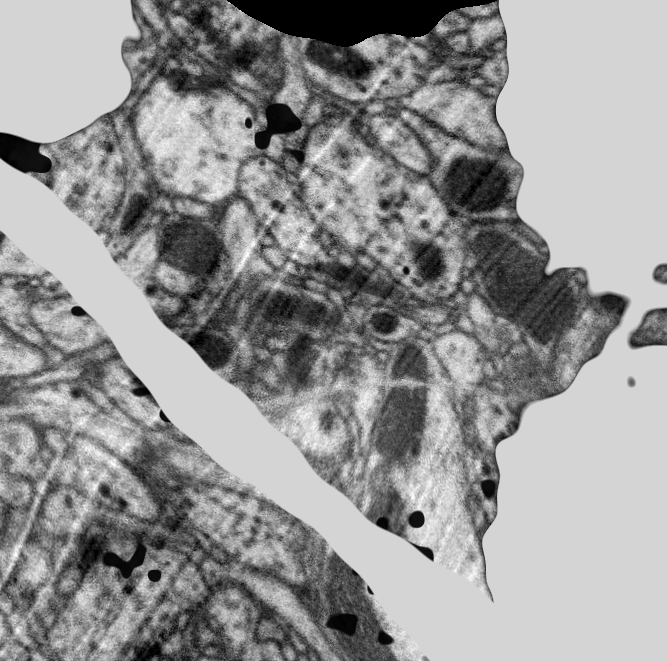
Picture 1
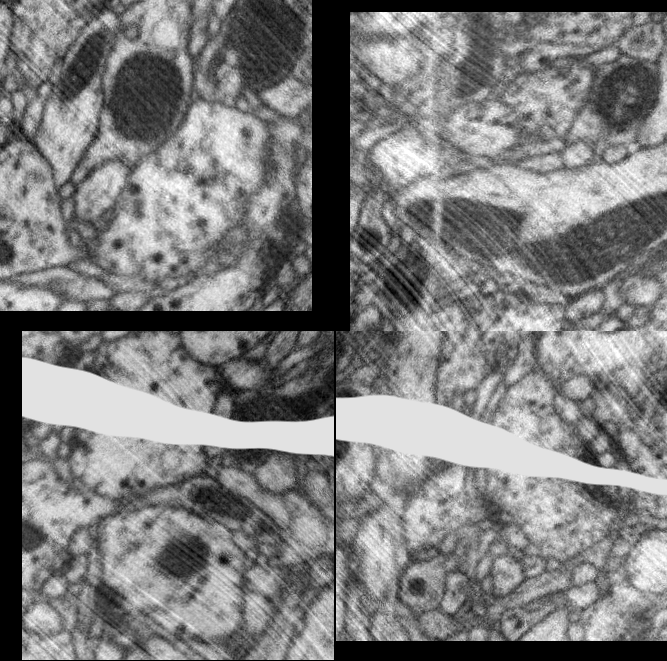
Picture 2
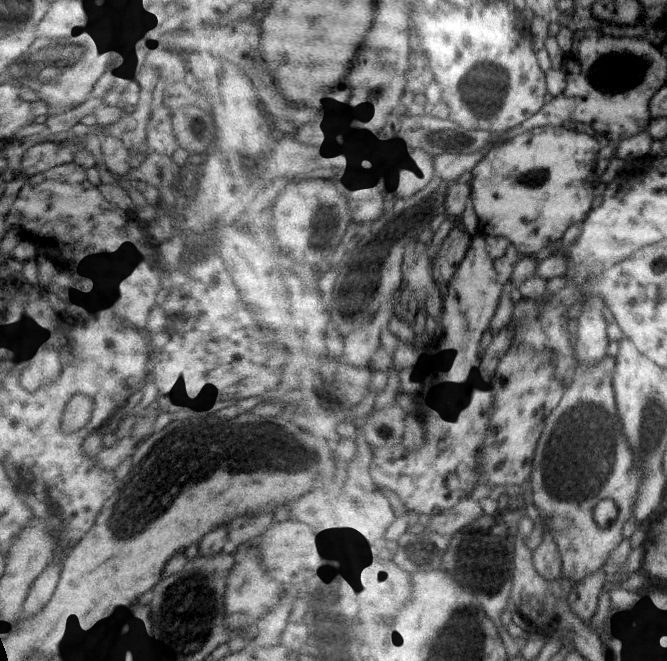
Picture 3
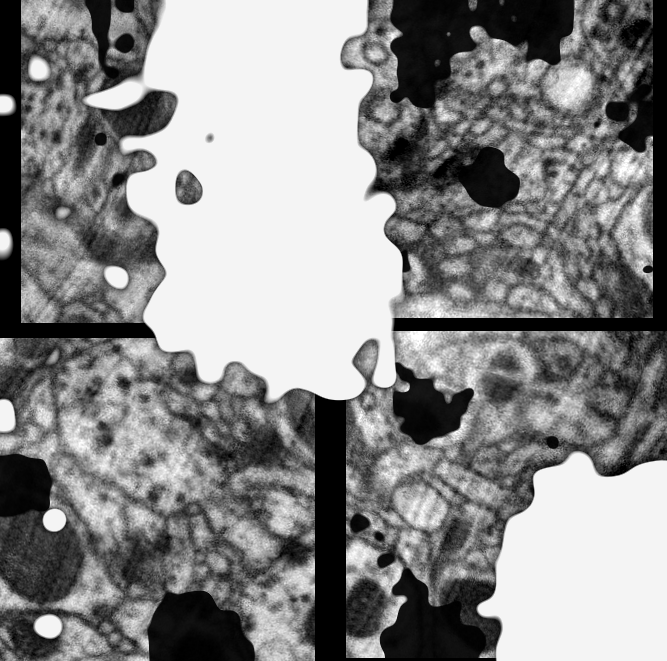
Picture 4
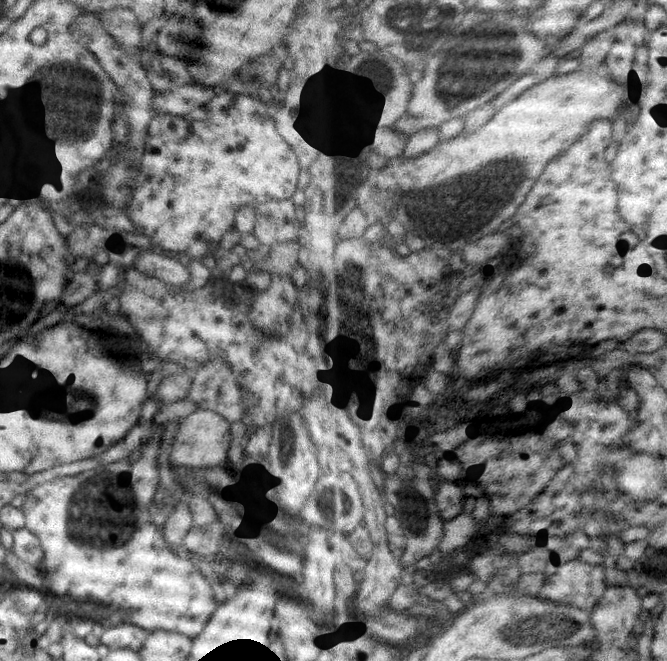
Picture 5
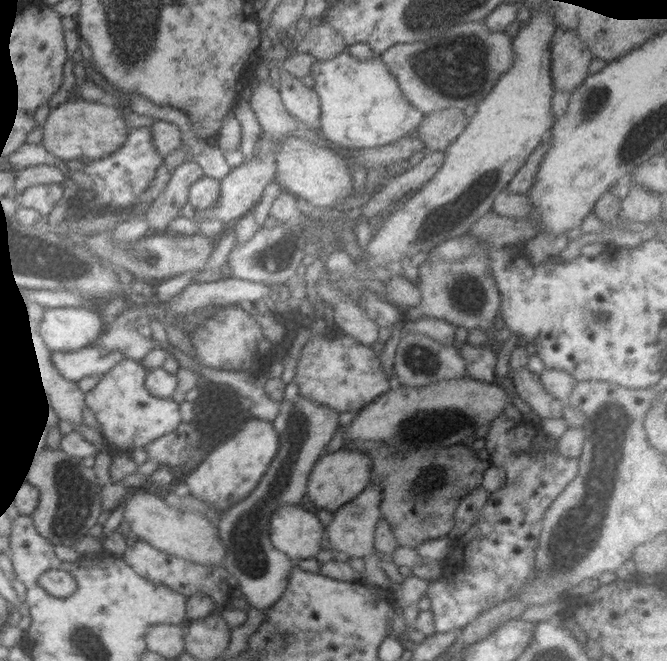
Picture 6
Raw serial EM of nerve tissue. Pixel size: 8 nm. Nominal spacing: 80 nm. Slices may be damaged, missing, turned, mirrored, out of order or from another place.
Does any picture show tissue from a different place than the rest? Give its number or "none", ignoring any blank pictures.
6

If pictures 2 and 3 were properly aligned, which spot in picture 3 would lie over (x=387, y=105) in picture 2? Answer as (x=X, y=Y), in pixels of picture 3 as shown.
(x=393, y=555)

